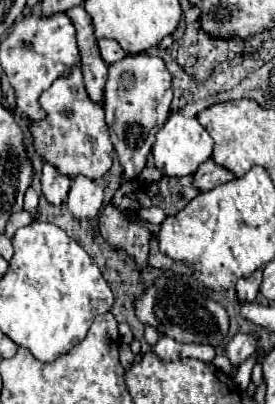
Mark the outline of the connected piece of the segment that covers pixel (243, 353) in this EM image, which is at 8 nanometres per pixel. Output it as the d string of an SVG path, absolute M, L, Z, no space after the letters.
M241 332L235 334L225 346L225 354L233 366L239 366L243 360L253 356L255 350L257 350L257 336L255 334L241 334Z

